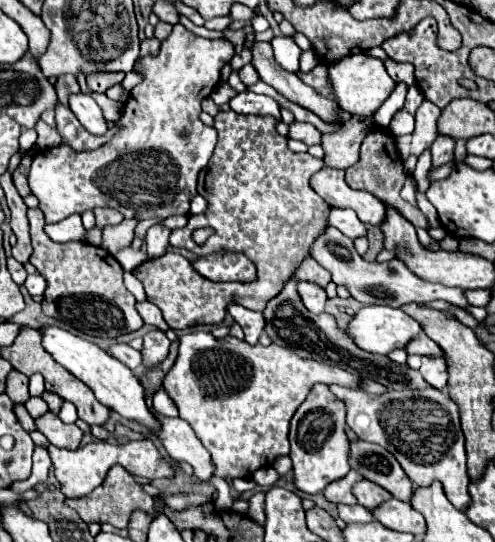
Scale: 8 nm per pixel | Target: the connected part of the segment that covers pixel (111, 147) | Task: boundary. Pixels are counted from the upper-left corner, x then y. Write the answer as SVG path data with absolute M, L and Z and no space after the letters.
M176 24L172 34L162 40L158 56L138 56L134 72L142 76L142 82L134 86L128 102L122 108L120 120L114 122L118 132L96 150L76 152L68 144L42 150L34 156L28 186L40 202L40 210L48 224L56 224L70 214L82 214L96 206L120 210L132 214L132 218L168 218L174 214L188 214L190 198L196 196L198 172L208 164L216 146L216 130L204 126L198 120L202 98L210 96L220 80L220 70L234 56L234 46L228 40L208 40L192 34L182 24Z

